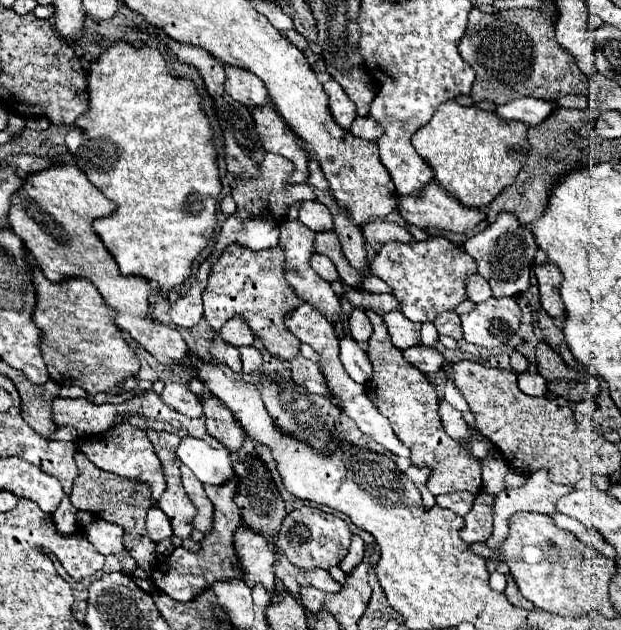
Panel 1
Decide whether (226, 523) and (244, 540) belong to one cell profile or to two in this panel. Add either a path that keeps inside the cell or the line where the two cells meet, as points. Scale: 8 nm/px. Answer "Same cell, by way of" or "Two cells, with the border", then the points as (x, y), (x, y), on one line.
Two cells, with the border (240, 526), (238, 526), (238, 529), (235, 531), (233, 543), (236, 551), (236, 556), (242, 571), (242, 578)

